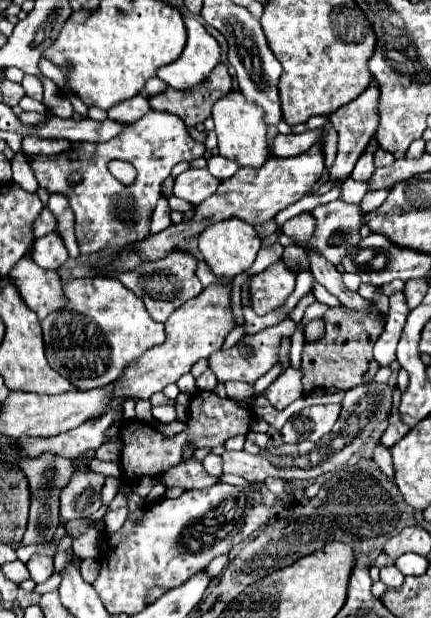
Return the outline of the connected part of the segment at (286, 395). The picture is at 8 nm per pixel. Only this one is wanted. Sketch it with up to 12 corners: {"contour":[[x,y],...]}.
{"contour":[[292,364],[262,392],[278,410],[302,396],[302,370]]}

